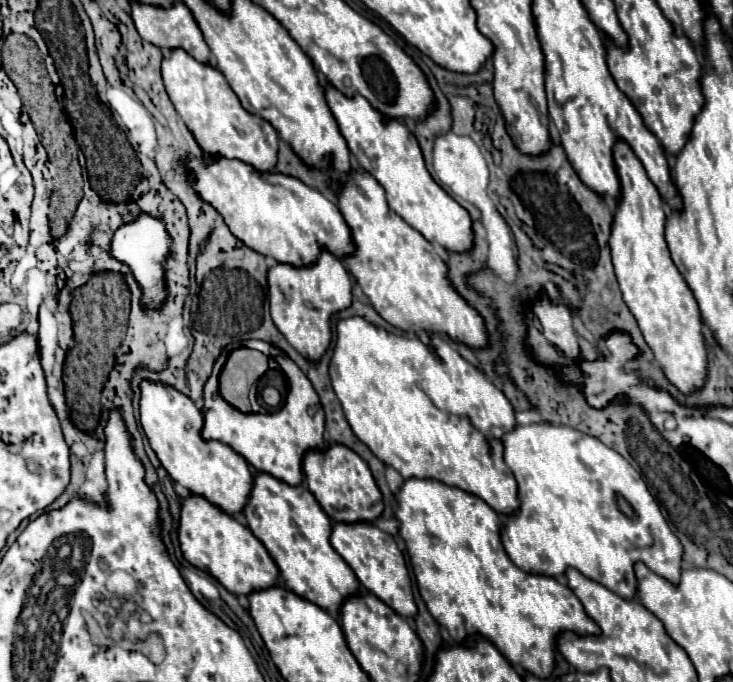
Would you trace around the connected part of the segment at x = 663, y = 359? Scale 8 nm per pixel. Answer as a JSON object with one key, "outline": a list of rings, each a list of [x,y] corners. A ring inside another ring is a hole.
{"outline":[[[615,142],[613,160],[621,188],[613,214],[609,246],[623,300],[633,312],[643,338],[653,348],[669,382],[689,394],[705,382],[707,350],[701,334],[701,314],[691,288],[671,260],[665,242],[663,198],[657,186],[649,180],[643,164],[627,142]]]}

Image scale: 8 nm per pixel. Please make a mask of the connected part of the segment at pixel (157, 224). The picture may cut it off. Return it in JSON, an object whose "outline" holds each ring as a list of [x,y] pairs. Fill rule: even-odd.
{"outline":[[[141,214],[133,222],[123,224],[111,240],[111,254],[133,270],[135,280],[143,288],[143,306],[147,308],[161,308],[163,304],[167,292],[163,284],[163,260],[167,258],[169,250],[171,250],[171,238],[167,236],[163,222],[147,214]]]}

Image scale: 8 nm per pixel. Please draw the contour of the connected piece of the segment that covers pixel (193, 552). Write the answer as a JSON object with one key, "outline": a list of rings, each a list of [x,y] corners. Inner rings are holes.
{"outline":[[[189,494],[181,500],[177,536],[183,558],[195,568],[217,578],[231,594],[249,594],[253,590],[279,584],[279,570],[275,562],[251,530],[199,494]]]}

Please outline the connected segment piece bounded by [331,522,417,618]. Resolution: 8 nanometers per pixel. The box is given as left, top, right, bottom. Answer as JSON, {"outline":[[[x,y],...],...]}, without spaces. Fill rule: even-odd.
{"outline":[[[335,522],[331,530],[331,546],[343,556],[343,560],[351,566],[359,582],[367,590],[371,590],[371,594],[375,594],[379,600],[383,600],[389,608],[399,612],[399,616],[403,618],[417,614],[405,558],[391,534],[385,534],[371,522],[351,522],[351,524]]]}

